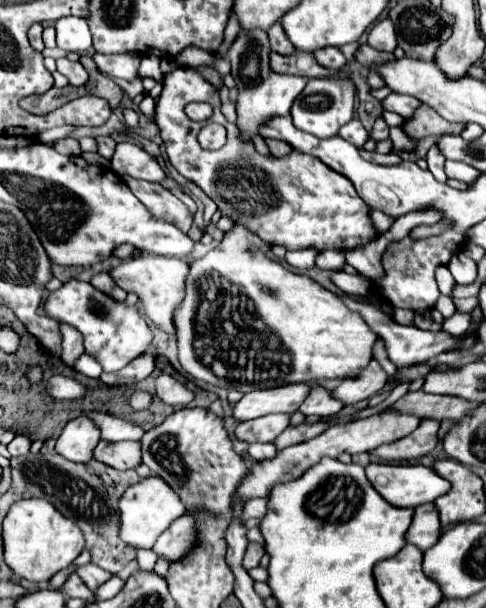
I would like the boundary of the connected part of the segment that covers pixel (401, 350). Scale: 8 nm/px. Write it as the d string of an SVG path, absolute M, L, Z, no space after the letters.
M340 296L348 306L350 310L358 310L362 314L362 318L368 322L368 326L378 332L378 336L384 340L384 346L386 346L386 352L388 352L388 358L390 362L400 370L400 368L406 368L406 366L414 366L414 364L420 364L420 362L426 362L442 352L446 352L448 348L452 348L456 342L460 342L460 338L454 338L450 336L448 332L440 330L440 332L426 332L426 330L420 330L416 326L400 326L392 320L388 320L382 312L378 312L374 306L366 306L366 304L360 304L360 302L354 302L346 296Z

